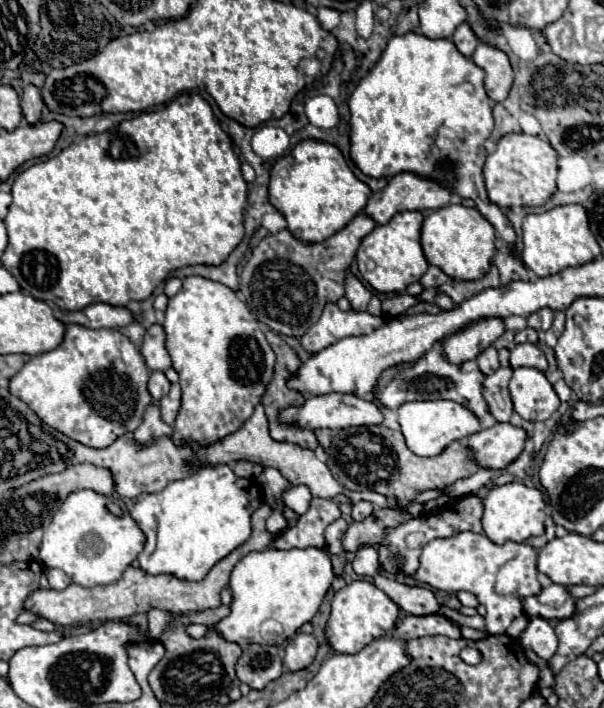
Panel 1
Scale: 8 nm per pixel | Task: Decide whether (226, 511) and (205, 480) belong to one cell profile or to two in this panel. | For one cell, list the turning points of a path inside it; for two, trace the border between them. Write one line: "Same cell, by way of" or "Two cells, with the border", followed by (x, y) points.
Same cell, by way of (223, 511)

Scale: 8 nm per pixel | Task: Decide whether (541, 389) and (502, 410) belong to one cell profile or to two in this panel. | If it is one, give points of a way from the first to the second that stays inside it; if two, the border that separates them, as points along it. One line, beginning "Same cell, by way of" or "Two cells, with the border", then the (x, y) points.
Two cells, with the border (513, 370), (513, 375), (509, 382), (509, 392), (512, 398), (515, 415)

